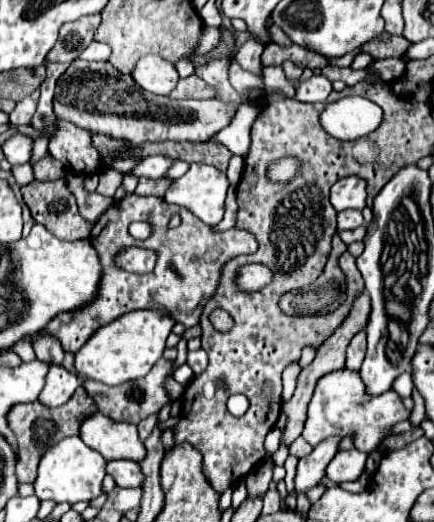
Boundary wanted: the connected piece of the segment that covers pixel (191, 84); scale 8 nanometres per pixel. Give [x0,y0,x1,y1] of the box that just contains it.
[169,76,215,100]

